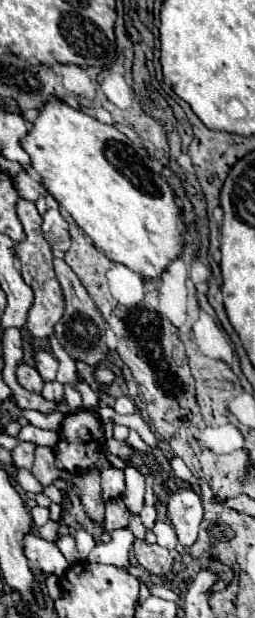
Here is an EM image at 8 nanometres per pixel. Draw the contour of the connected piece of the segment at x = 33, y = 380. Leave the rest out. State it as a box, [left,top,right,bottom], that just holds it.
[16,362,44,392]

